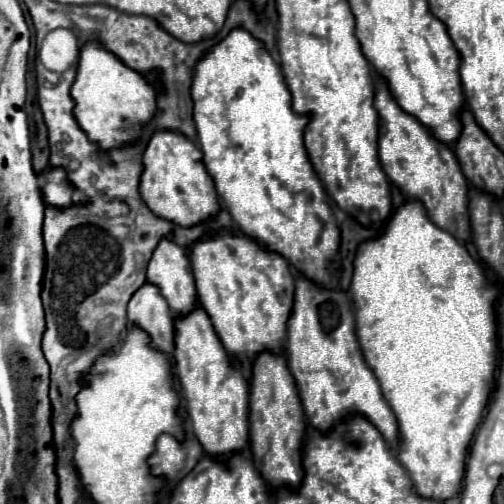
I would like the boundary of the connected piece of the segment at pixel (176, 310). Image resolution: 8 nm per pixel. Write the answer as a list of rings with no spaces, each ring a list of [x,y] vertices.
[[[159,242],[147,266],[147,282],[159,288],[175,318],[187,316],[197,306],[197,290],[189,254],[175,242]]]

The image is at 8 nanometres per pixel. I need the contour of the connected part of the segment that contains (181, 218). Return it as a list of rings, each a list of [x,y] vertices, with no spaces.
[[[155,132],[143,154],[145,172],[141,176],[141,198],[163,220],[191,228],[221,212],[213,178],[207,174],[201,150],[179,132]]]

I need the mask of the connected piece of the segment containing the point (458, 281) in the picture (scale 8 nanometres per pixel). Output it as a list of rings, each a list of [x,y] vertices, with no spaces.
[[[407,202],[401,206],[393,218],[387,222],[385,230],[371,242],[365,242],[359,246],[355,256],[355,274],[351,282],[351,296],[357,310],[357,338],[361,342],[361,350],[365,354],[367,366],[377,374],[377,380],[381,384],[383,396],[389,402],[391,410],[397,416],[399,432],[401,432],[401,448],[399,448],[399,462],[409,470],[411,480],[415,484],[415,492],[421,498],[433,498],[439,502],[445,502],[453,498],[459,490],[459,484],[463,480],[465,472],[465,450],[469,446],[471,434],[477,428],[481,420],[481,412],[485,408],[487,396],[489,396],[489,382],[493,378],[495,370],[495,314],[493,314],[493,302],[497,298],[497,290],[487,286],[481,266],[469,256],[465,246],[457,242],[449,232],[437,228],[425,214],[421,202]]]

